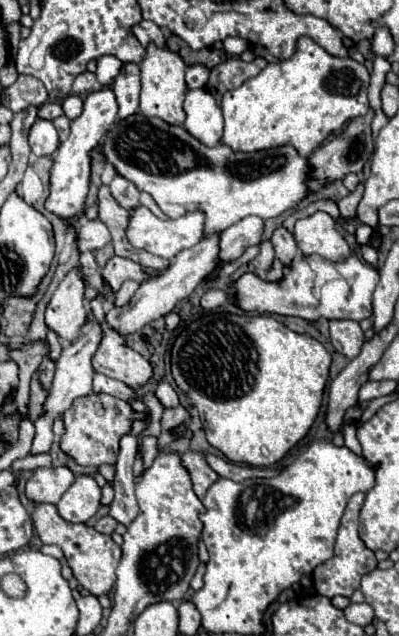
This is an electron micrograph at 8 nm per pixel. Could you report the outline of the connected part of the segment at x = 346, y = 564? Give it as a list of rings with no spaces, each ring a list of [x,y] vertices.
[[[354,494],[348,500],[348,506],[344,510],[344,516],[340,520],[340,530],[338,530],[338,538],[336,538],[336,550],[334,550],[334,558],[322,562],[320,566],[316,566],[312,580],[314,580],[314,588],[318,594],[326,596],[326,598],[334,598],[334,596],[346,596],[350,598],[358,588],[360,588],[360,580],[362,576],[370,574],[376,568],[376,558],[374,552],[368,550],[364,546],[364,542],[358,536],[358,514],[362,508],[366,494]]]

